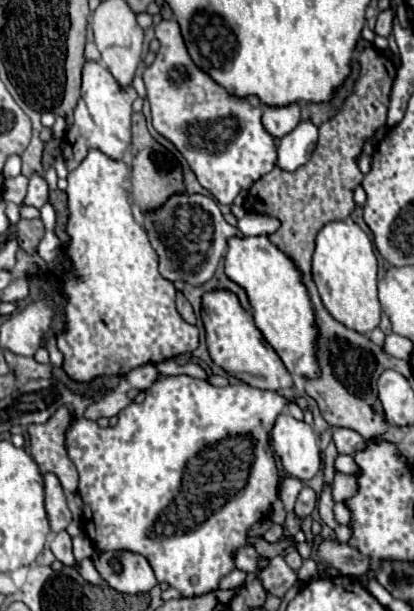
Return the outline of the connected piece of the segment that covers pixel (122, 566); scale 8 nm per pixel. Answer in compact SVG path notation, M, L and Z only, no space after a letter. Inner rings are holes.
M95 551L91 559L105 583L121 593L147 593L157 583L147 559L133 551Z

